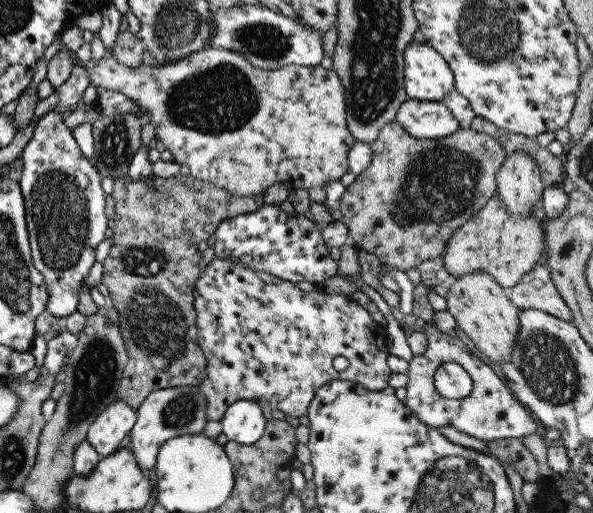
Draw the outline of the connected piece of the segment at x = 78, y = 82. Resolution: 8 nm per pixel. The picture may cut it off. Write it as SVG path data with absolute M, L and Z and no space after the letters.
M72 51L71 57L73 58L73 71L70 78L61 87L55 89L55 93L58 94L58 103L53 110L59 112L64 117L64 121L67 112L77 108L83 98L84 90L89 86L87 69L75 62L76 55Z

